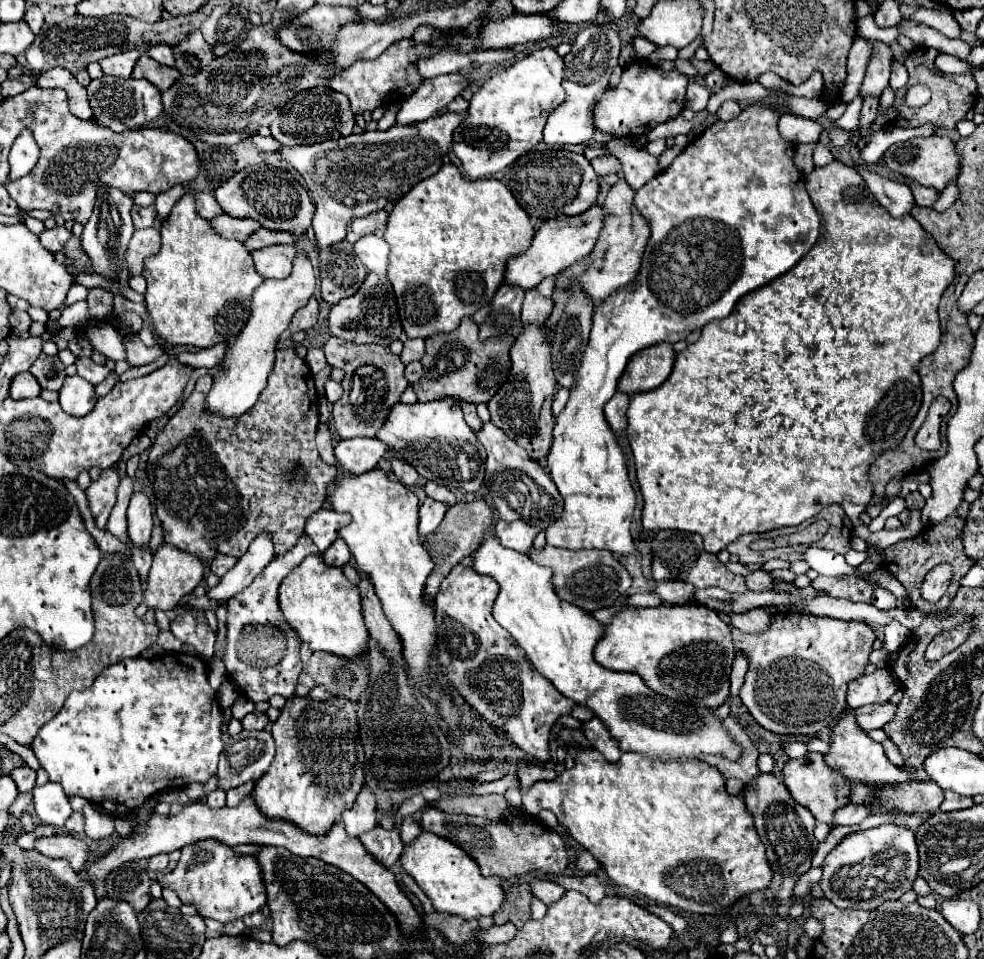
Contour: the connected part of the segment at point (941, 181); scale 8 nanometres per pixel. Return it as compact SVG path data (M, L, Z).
M940 135L914 137L906 143L892 145L884 155L884 163L890 171L910 177L924 187L934 187L938 193L942 193L944 187L950 181L956 181L960 175L960 155L956 153L956 145L952 143L950 137L940 137Z

